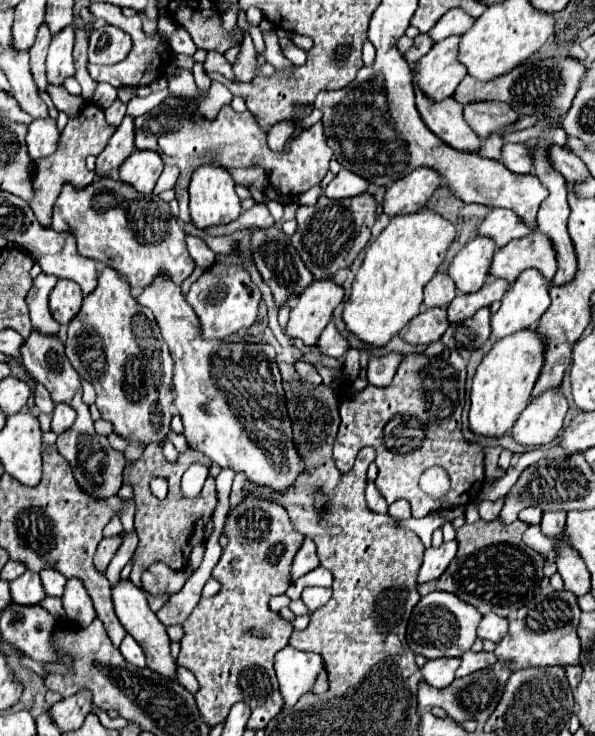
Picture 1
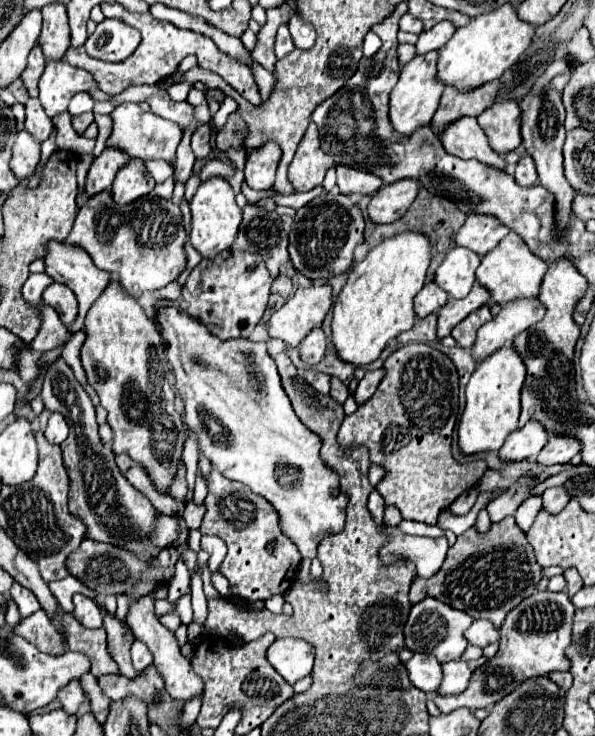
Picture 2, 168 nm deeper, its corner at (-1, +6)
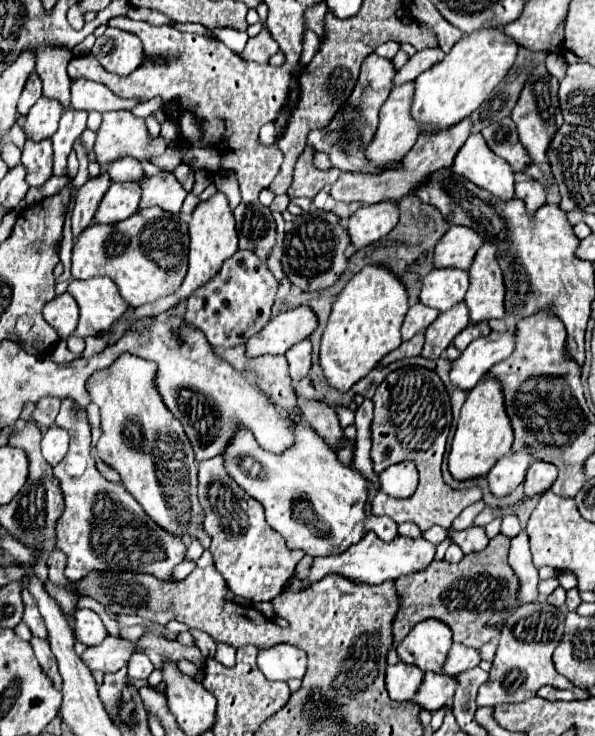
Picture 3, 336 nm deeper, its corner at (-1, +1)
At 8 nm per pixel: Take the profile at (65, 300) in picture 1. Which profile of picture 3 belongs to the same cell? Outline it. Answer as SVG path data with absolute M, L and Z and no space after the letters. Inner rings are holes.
M68 292L62 296L56 296L52 302L44 306L44 318L58 332L58 336L66 340L76 330L78 304Z

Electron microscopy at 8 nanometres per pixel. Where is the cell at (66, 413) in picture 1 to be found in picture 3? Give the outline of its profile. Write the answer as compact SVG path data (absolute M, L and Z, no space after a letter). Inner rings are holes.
M52 426L42 438L42 456L50 466L56 466L68 450L68 434L66 430Z

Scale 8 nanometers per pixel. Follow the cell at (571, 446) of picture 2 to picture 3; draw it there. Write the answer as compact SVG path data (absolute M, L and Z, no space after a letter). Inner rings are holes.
M534 462L528 472L526 472L526 480L524 480L524 498L534 498L534 496L542 496L546 490L550 490L554 478L556 478L558 470L556 466L548 464L548 462Z

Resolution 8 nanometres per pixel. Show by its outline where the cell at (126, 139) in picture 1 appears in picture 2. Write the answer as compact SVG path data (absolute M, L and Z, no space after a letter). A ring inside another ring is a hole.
M104 149L100 157L94 159L88 177L86 177L86 193L88 195L96 195L104 189L110 189L116 173L120 167L124 167L130 161L130 157L126 157L126 153L122 153L120 149Z

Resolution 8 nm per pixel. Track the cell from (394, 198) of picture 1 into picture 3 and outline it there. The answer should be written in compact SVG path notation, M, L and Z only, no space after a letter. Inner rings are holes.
M378 202L378 204L364 204L362 208L358 208L346 222L346 230L350 232L350 244L360 250L360 248L366 248L370 242L376 242L378 238L386 236L398 222L398 208L394 202Z

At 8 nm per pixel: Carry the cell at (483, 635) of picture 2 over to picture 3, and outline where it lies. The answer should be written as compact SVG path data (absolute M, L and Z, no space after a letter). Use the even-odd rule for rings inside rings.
M452 644L452 648L448 650L446 662L442 666L442 674L456 678L460 676L464 670L474 668L480 664L480 654L474 648L466 648L462 644Z

